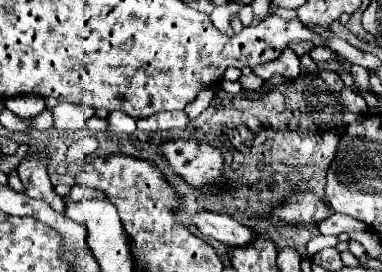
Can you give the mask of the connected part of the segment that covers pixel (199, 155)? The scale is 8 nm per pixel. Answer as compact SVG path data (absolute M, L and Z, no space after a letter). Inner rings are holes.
M194 138L170 140L162 146L170 166L194 186L218 182L222 176L222 156L210 144Z

